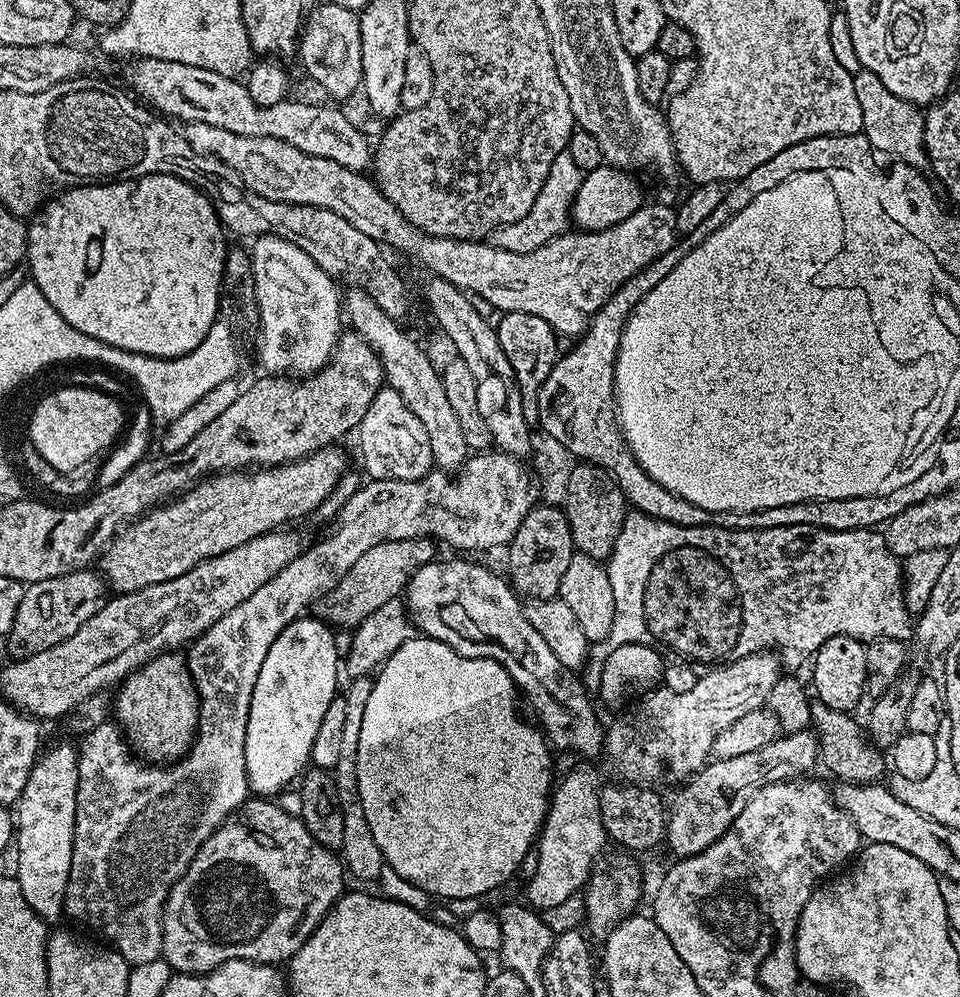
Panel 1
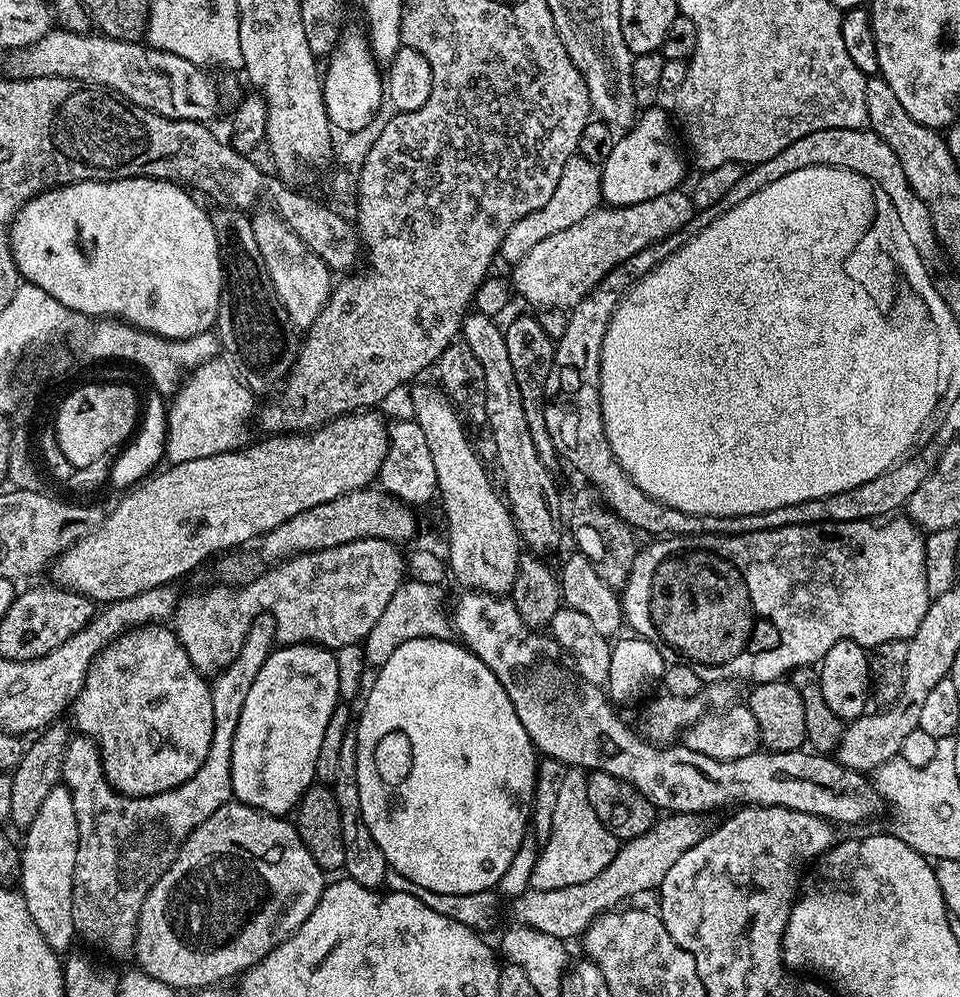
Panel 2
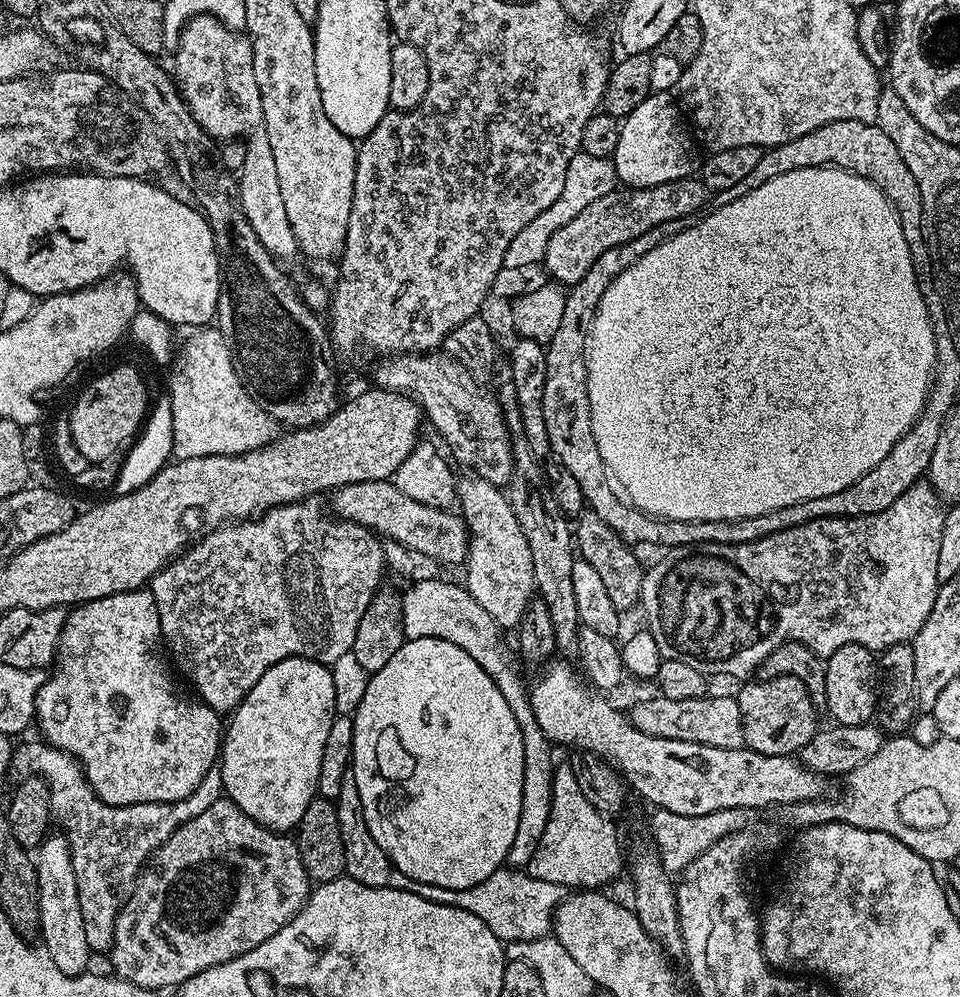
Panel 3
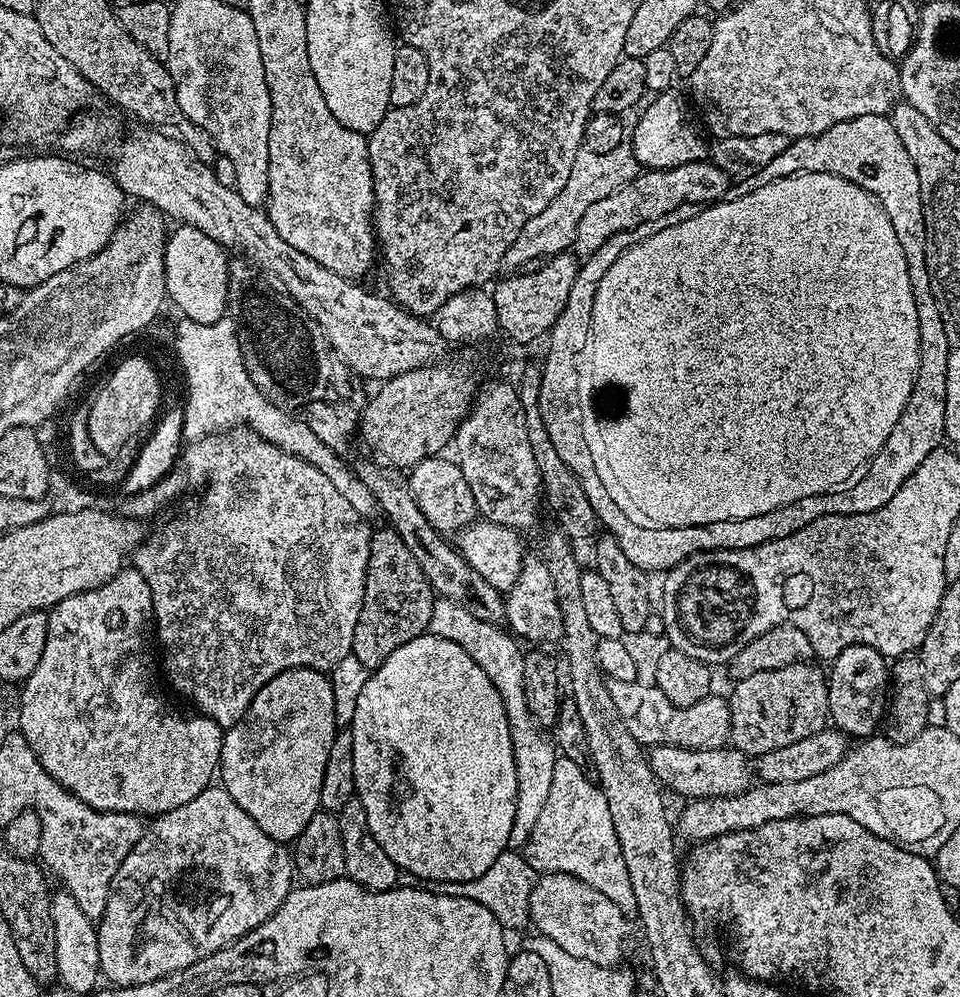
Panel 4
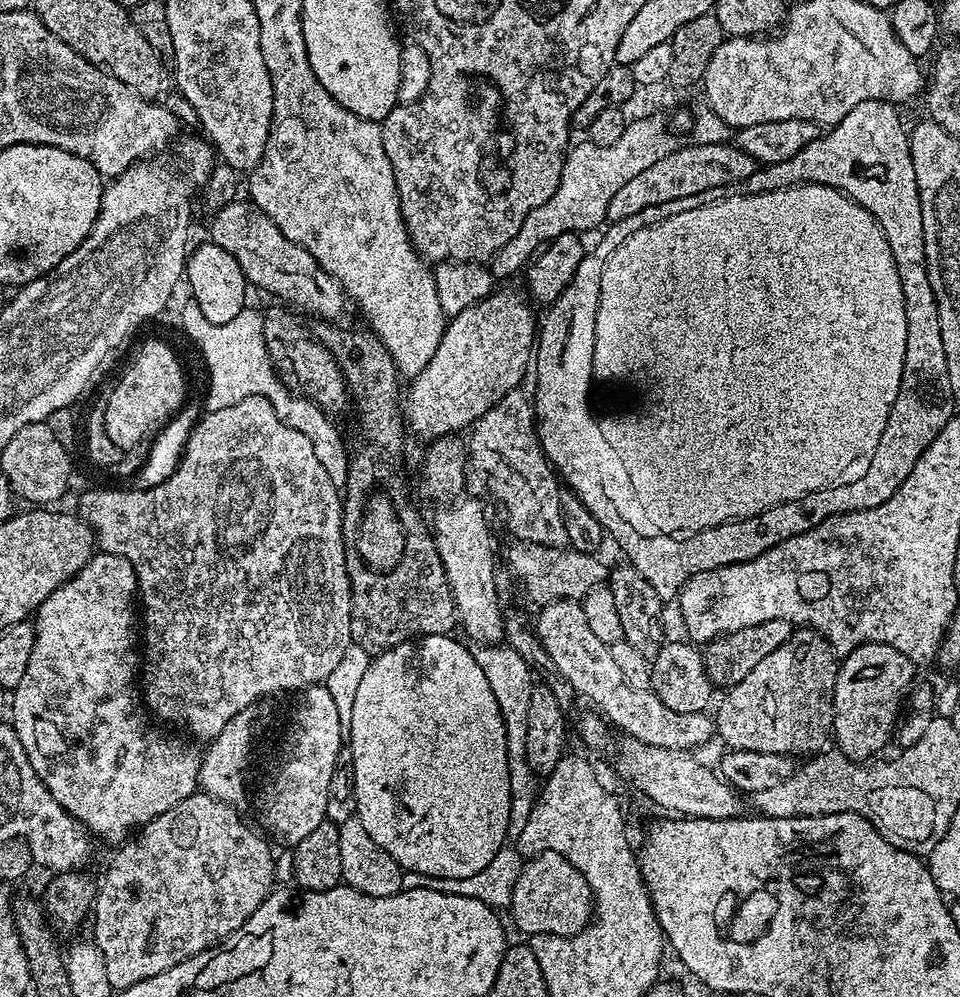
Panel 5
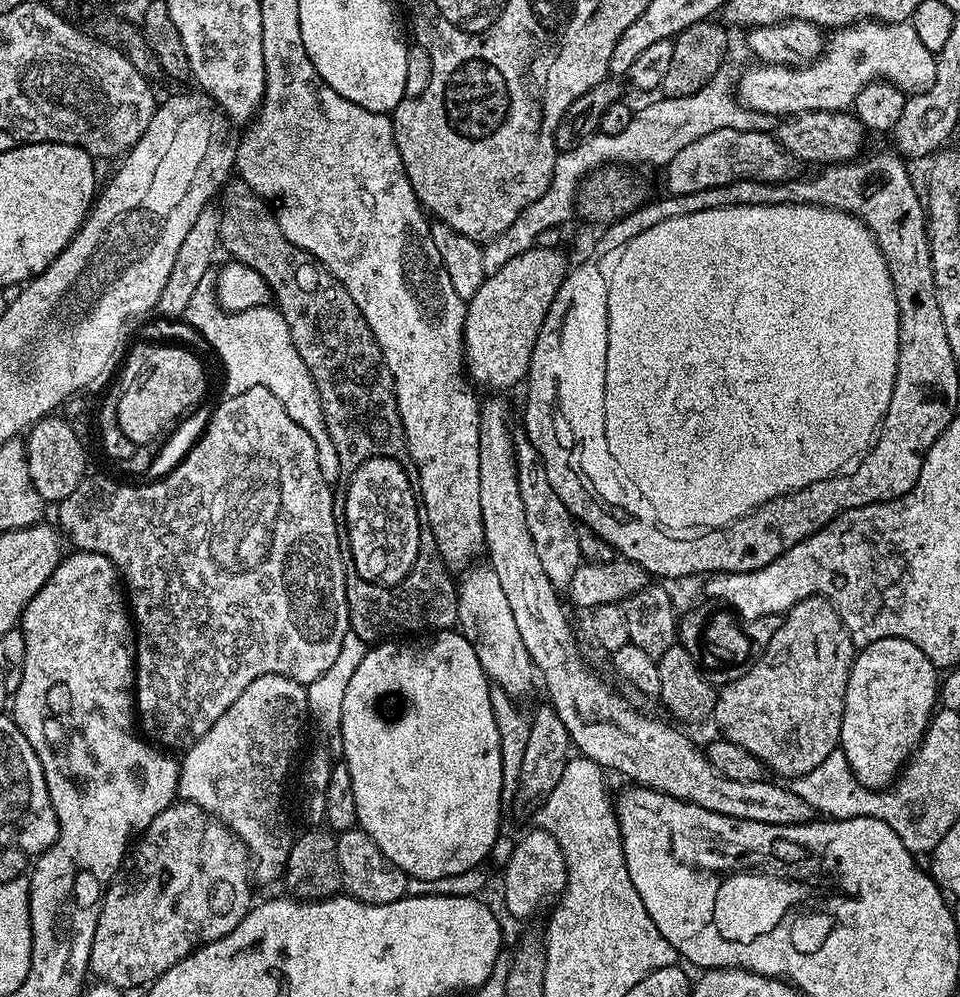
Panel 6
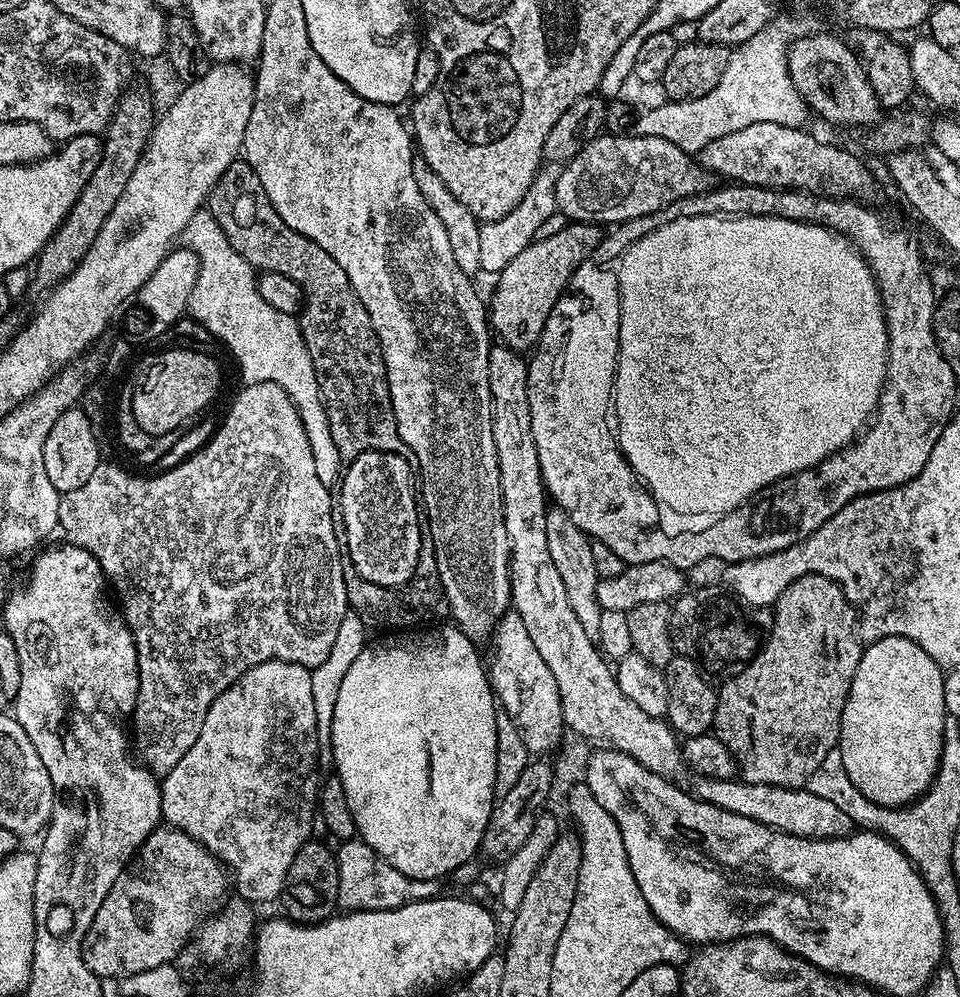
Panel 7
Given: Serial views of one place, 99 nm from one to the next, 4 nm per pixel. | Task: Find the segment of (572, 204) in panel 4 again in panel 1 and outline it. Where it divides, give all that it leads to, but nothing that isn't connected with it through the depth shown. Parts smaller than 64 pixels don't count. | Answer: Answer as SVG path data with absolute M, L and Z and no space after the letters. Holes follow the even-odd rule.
M566 150L558 153L550 166L550 174L546 182L542 182L542 190L538 190L538 198L534 198L534 206L530 206L530 210L526 210L526 214L522 214L518 222L510 222L496 229L490 237L492 247L521 256L538 250L546 242L560 235L569 227L572 204L575 202L579 187L582 186L584 175L585 173L581 172L574 158L570 158Z

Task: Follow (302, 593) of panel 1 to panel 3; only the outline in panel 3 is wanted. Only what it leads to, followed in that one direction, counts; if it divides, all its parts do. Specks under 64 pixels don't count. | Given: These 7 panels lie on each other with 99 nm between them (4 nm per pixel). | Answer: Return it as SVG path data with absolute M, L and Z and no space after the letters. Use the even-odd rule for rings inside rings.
M36 740L15 749L12 768L17 772L17 777L40 777L49 787L51 815L56 824L58 822L64 827L61 829L72 851L74 878L78 882L78 906L82 906L86 942L93 953L107 953L114 942L118 914L150 857L167 842L176 828L198 818L202 810L210 810L214 802L222 799L224 783L220 770L219 767L212 767L189 796L173 804L114 806L98 798L83 766L70 753Z

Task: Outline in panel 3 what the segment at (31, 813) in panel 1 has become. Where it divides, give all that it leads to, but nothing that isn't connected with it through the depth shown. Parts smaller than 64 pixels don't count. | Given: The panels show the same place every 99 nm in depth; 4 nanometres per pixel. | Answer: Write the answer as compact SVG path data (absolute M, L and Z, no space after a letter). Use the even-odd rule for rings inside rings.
M48 834L34 856L38 874L38 908L40 932L44 947L54 958L58 970L67 976L82 976L89 971L90 949L86 930L82 927L82 906L78 906L78 882L74 878L74 862L68 838L63 834Z

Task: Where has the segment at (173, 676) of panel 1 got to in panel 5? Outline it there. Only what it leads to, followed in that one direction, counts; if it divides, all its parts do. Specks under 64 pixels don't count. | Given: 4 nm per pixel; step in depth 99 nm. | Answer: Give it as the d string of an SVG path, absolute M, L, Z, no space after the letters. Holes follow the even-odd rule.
M97 551L86 562L86 566L78 570L78 574L74 574L65 584L58 586L58 590L54 590L54 594L50 594L50 598L42 602L42 606L34 613L34 623L36 641L34 654L30 654L30 666L26 666L22 682L18 682L18 686L10 692L10 726L18 734L18 742L22 742L22 750L26 750L30 766L34 766L46 790L50 790L54 802L58 802L62 810L69 812L78 823L84 825L93 837L101 836L106 843L112 844L111 846L119 845L145 824L158 818L158 814L166 814L166 810L178 806L178 802L190 798L192 793L197 791L202 759L201 749L196 749L195 743L187 744L176 736L160 736L159 730L148 721L150 713L142 699L142 688L138 683L138 677L142 672L142 652L138 647L138 589L134 566L130 566L130 562L126 562L126 558L118 554Z

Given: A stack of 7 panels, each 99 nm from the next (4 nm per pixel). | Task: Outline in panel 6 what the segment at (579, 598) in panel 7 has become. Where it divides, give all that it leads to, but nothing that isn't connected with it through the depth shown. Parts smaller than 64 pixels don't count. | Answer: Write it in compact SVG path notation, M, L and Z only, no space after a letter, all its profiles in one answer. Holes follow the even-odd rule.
M527 442L521 443L518 448L518 475L522 502L526 510L526 526L530 530L530 538L534 538L534 548L543 569L557 585L569 585L584 560L582 550L579 549L578 521L564 505L562 498L554 494L554 486L550 486L543 464L532 445Z

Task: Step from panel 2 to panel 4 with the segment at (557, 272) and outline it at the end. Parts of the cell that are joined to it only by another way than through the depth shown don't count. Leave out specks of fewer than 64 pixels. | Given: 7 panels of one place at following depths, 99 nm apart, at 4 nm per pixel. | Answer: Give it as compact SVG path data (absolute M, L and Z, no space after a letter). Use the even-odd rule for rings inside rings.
M708 158L686 162L685 165L670 169L641 171L630 182L616 188L614 194L606 194L606 198L594 202L594 206L586 209L586 214L582 214L582 222L578 222L574 252L580 258L589 256L594 254L594 250L598 250L598 246L602 246L602 242L606 242L606 238L614 238L614 234L630 230L647 220L662 218L662 214L670 214L670 210L678 206L715 204L725 199L729 192L729 176Z

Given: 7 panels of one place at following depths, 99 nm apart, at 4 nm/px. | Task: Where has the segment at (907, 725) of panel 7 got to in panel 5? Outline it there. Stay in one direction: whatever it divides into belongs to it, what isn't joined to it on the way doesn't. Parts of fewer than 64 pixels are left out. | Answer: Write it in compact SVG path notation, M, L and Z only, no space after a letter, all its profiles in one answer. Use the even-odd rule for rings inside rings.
M863 644L839 661L832 699L832 736L835 747L857 762L868 762L893 739L906 697L917 679L917 665L902 650L885 644Z

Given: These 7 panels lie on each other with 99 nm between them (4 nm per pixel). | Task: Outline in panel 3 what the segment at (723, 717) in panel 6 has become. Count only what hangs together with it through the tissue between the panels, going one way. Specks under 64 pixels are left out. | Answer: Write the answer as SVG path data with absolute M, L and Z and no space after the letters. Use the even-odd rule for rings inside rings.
M786 675L770 681L748 682L736 701L742 710L744 742L758 754L767 756L790 756L810 743L818 731L818 711L811 704L806 686L796 677Z

